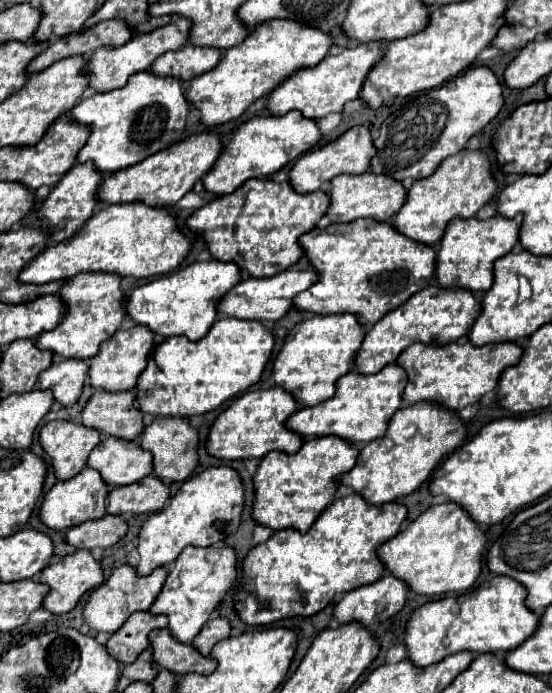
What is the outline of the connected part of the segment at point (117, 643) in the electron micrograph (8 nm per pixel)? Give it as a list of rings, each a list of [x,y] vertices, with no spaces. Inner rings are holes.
[[[150,612],[132,614],[120,630],[116,630],[104,644],[112,658],[118,658],[122,666],[132,664],[142,650],[148,648],[148,634],[168,624],[166,616],[152,616]]]

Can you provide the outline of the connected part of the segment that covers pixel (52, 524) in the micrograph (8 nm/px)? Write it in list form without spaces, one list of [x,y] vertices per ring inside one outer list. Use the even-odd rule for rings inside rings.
[[[84,468],[74,478],[66,480],[66,482],[56,482],[52,486],[52,490],[44,496],[44,500],[38,508],[38,518],[44,526],[48,526],[52,530],[68,530],[86,520],[102,518],[106,514],[106,498],[108,498],[108,486],[100,478],[100,474],[92,468]]]

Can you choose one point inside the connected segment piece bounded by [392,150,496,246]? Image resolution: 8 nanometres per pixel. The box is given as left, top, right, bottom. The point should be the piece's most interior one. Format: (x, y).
(461, 185)

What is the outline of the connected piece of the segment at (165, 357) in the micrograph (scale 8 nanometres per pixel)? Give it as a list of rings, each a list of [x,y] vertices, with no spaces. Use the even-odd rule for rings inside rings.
[[[218,318],[208,330],[206,338],[198,342],[190,342],[184,336],[166,338],[152,350],[148,366],[140,374],[138,384],[132,388],[134,406],[142,414],[152,414],[152,416],[160,414],[160,416],[190,418],[194,414],[206,414],[260,380],[262,370],[270,360],[272,346],[274,346],[274,336],[268,328],[264,328],[260,322],[254,320],[236,320],[236,318]]]

